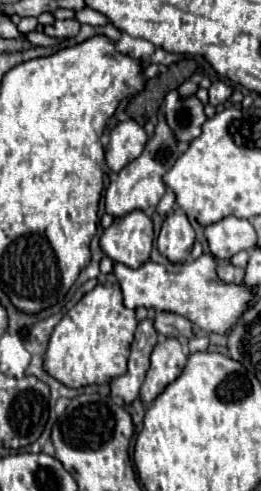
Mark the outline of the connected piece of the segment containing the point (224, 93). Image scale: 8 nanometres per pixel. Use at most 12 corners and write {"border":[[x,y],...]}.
{"border":[[222,80],[208,88],[208,104],[220,106],[230,98],[232,86]]}

